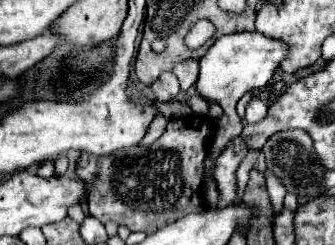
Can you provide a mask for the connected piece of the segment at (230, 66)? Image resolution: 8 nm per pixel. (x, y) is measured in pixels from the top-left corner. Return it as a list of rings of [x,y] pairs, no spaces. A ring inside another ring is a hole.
[[[242,31],[232,33],[216,39],[216,43],[208,49],[208,53],[200,59],[200,77],[198,77],[198,93],[208,99],[216,101],[224,109],[223,116],[218,122],[214,142],[210,147],[210,154],[215,164],[218,155],[226,148],[232,137],[242,133],[243,121],[236,115],[236,101],[254,89],[264,89],[268,81],[272,79],[274,71],[280,67],[280,63],[288,55],[288,43],[280,39],[266,37],[256,31]]]

